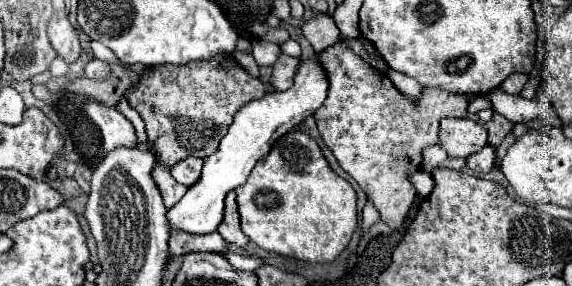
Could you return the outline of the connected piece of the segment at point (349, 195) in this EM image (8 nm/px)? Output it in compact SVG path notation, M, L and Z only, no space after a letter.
M297 130L287 132L273 144L271 152L253 168L249 180L243 186L235 188L235 194L237 194L243 234L267 252L291 256L301 262L325 264L335 260L347 248L357 228L353 186L329 168L319 144L309 134Z

